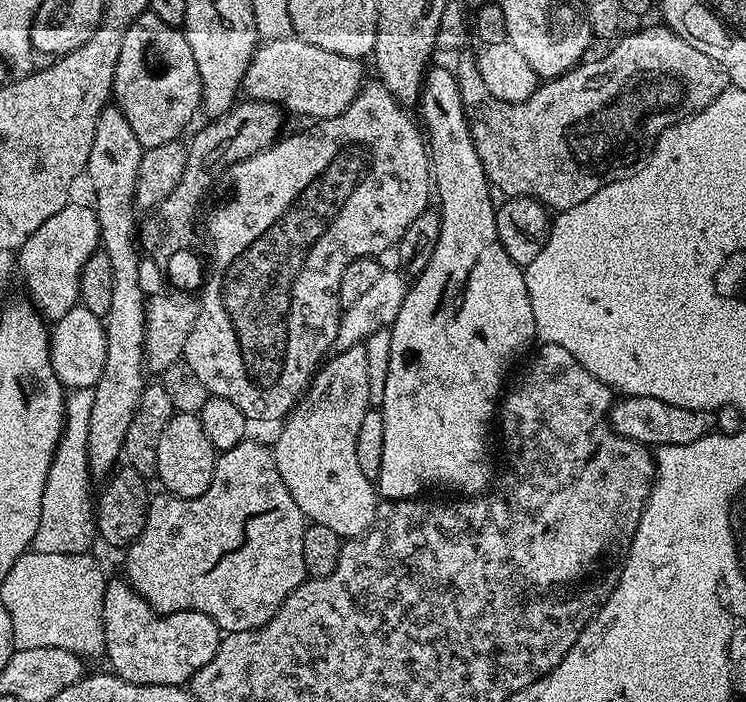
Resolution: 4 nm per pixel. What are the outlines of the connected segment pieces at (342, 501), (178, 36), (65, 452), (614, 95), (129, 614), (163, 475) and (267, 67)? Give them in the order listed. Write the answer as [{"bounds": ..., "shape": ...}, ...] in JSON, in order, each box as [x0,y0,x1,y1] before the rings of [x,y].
[{"bounds":[274,343,378,538],"shape":[[[363,343],[329,355],[316,369],[296,407],[279,425],[280,433],[274,443],[278,474],[282,474],[282,482],[286,482],[290,498],[298,502],[298,510],[302,510],[305,521],[326,526],[341,538],[363,536],[376,517],[378,488],[366,474],[362,474],[356,453],[358,426],[362,426],[362,418],[370,410],[369,379],[367,350]]]},{"bounds":[112,10,202,147],"shape":[[[150,10],[136,17],[122,38],[112,96],[115,107],[126,114],[126,122],[130,122],[130,130],[134,130],[134,138],[138,138],[142,147],[179,141],[184,127],[202,108],[198,62],[194,62],[194,50],[190,50],[183,31],[177,25],[162,22]]]},{"bounds":[31,416,94,554],"shape":[[[64,416],[64,426],[56,444],[55,456],[47,472],[43,486],[42,506],[39,510],[38,528],[31,542],[31,549],[44,554],[85,553],[92,542],[94,528],[90,526],[86,496],[89,450],[87,435],[90,432],[90,416]]]},{"bounds":[454,22,730,213],"shape":[[[657,22],[653,28],[642,29],[641,32],[632,32],[629,36],[627,34],[621,35],[611,45],[611,48],[612,52],[606,53],[605,56],[600,56],[597,60],[585,59],[569,69],[568,72],[562,73],[555,79],[549,79],[543,85],[542,94],[526,98],[526,102],[502,102],[502,98],[494,98],[494,94],[490,94],[486,82],[482,82],[482,74],[478,70],[476,60],[464,55],[459,57],[461,60],[454,64],[454,71],[458,90],[462,96],[464,113],[470,126],[470,134],[474,138],[474,150],[478,150],[478,158],[482,162],[484,173],[488,175],[488,183],[497,193],[504,192],[505,197],[534,198],[549,210],[555,210],[557,213],[565,212],[568,208],[578,206],[578,202],[586,202],[586,198],[598,194],[598,190],[602,190],[610,182],[619,180],[629,170],[635,169],[656,147],[656,139],[667,128],[674,126],[679,120],[685,120],[687,116],[693,116],[695,112],[701,112],[706,106],[710,106],[710,102],[714,102],[722,93],[727,92],[730,87],[728,74],[720,65],[714,63],[706,54],[702,54],[702,50],[694,50],[694,46],[690,46],[690,42],[686,42],[686,38],[674,34],[672,28],[660,22]]]},{"bounds":[102,579,222,686],"shape":[[[119,579],[107,581],[102,602],[103,655],[108,656],[107,667],[126,682],[150,686],[187,685],[192,676],[214,658],[222,629],[201,612],[155,612],[140,599],[127,579]]]},{"bounds":[156,411,217,498],"shape":[[[173,411],[170,422],[162,426],[156,447],[156,476],[164,483],[163,491],[182,498],[198,498],[210,486],[217,455],[210,438],[206,438],[206,430],[202,430],[199,415]]]},{"bounds":[242,35,365,121],"shape":[[[295,35],[265,40],[252,53],[244,75],[242,92],[249,101],[275,104],[289,113],[316,116],[317,121],[342,114],[360,95],[365,83],[363,63],[342,54],[330,54],[322,46],[314,46]]]}]

